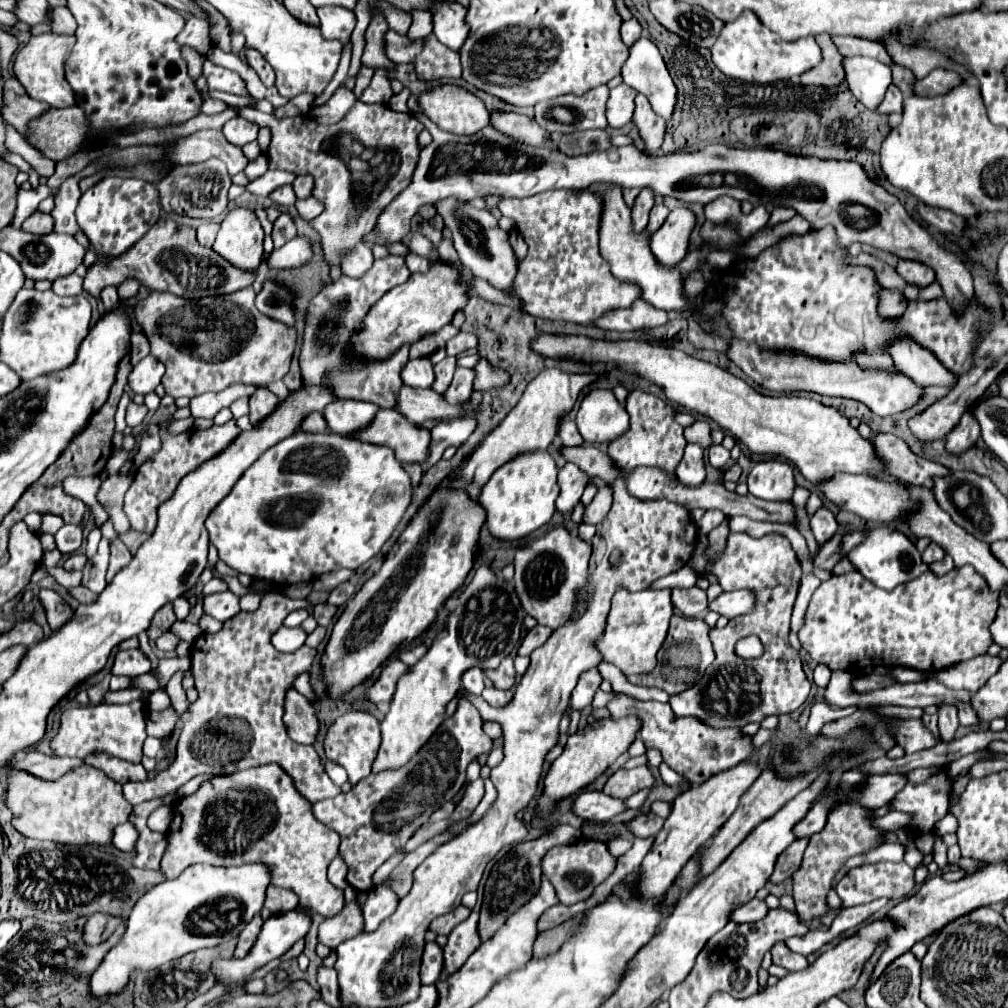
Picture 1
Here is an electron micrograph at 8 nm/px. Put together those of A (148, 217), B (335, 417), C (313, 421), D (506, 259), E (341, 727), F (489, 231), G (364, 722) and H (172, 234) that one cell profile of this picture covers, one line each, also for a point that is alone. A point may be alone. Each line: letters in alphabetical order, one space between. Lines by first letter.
A
B
C
D F
E G
H

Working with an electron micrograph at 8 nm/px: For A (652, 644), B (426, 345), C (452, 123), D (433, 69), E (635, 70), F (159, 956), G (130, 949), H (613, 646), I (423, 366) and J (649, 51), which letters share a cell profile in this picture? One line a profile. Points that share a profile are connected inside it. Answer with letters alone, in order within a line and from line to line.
A H
B
C
D
E J
F G
I

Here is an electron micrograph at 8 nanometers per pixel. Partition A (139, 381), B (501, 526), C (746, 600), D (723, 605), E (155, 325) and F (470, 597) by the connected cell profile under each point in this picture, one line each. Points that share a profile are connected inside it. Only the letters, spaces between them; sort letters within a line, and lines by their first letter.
A
B
C D
E
F

